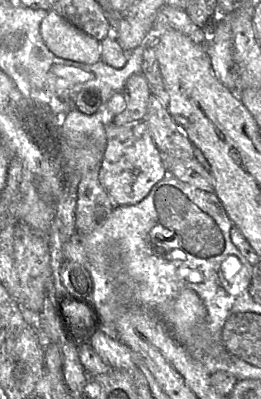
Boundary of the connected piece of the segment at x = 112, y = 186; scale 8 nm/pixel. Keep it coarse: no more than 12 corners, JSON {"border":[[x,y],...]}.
{"border":[[144,120],[105,125],[99,180],[115,206],[168,175]]}

